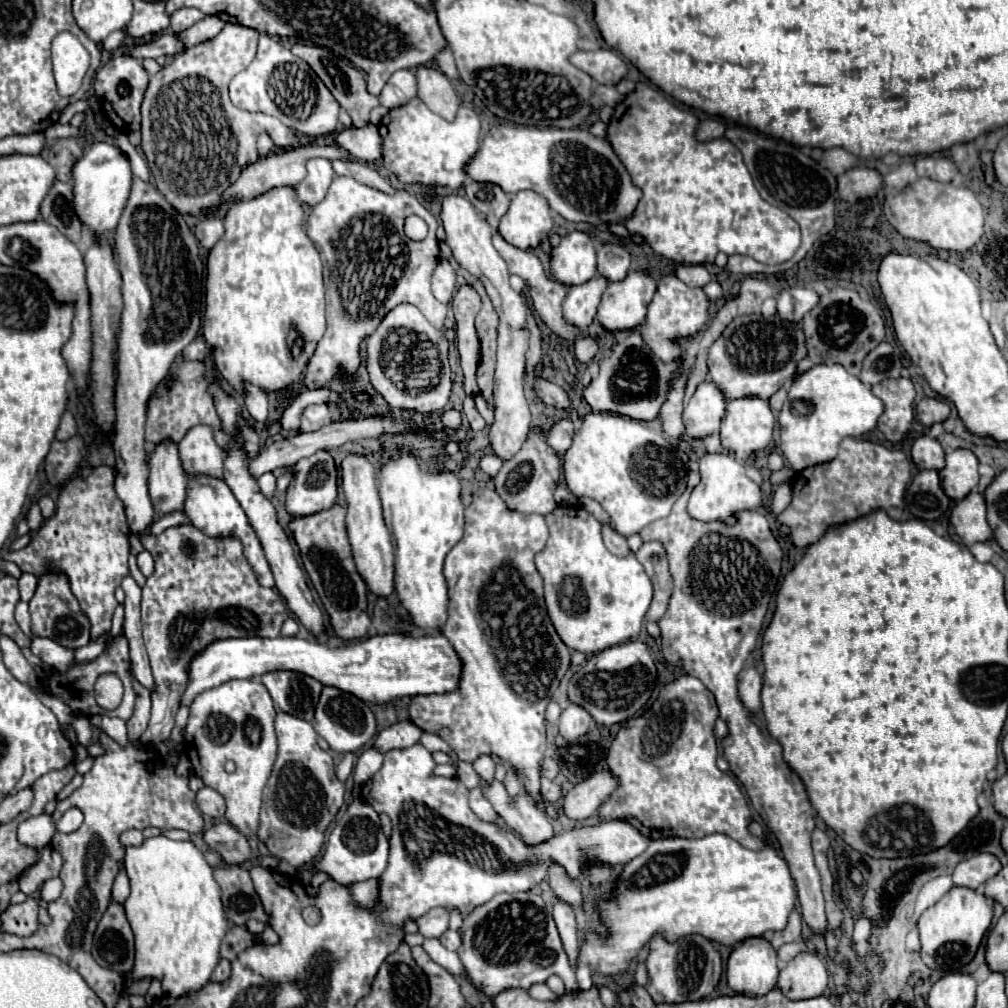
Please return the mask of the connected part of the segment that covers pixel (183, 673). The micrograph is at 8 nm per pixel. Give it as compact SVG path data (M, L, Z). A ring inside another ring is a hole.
M186 522L168 528L158 536L138 534L138 538L142 546L154 556L156 562L154 574L146 580L142 588L142 634L154 676L154 690L152 690L152 718L140 740L142 744L158 744L170 736L174 716L180 708L182 694L188 686L190 662L196 654L200 654L214 640L222 638L248 638L248 636L276 638L280 634L284 620L290 614L278 590L262 588L258 584L254 570L250 568L250 564L246 564L240 540L234 540L234 536L226 536L226 540L212 538L206 536L202 530L194 528L190 522Z

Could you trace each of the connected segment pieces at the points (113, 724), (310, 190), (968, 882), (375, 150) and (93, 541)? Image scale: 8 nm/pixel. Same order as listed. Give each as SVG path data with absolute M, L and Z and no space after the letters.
M90 716L88 718L94 726L98 726L100 730L104 730L110 738L114 738L118 744L126 744L128 736L126 736L126 724L120 718L110 718L110 716Z
M314 158L310 160L310 164L306 164L306 178L302 180L302 184L296 186L296 196L302 204L308 206L316 206L318 202L324 200L330 182L334 180L334 170L330 160L326 158Z
M976 854L968 860L962 860L952 874L952 880L956 886L964 886L964 888L980 888L986 880L994 878L1000 872L1000 862L996 856L992 854Z
M366 124L364 128L346 128L336 136L336 144L346 148L350 156L362 162L376 162L382 158L382 138L378 126Z
M100 466L88 478L78 476L78 478L68 480L64 484L64 488L60 490L56 506L58 506L58 510L54 512L54 516L48 518L44 522L44 526L40 526L38 532L34 532L30 544L18 552L6 554L4 558L16 562L22 572L32 572L34 576L44 574L50 566L54 566L54 570L58 570L58 572L66 572L70 578L70 586L74 584L72 592L78 598L84 614L90 620L90 640L96 640L98 636L110 632L112 614L114 614L114 608L118 606L118 602L114 598L114 590L116 590L116 586L120 586L122 578L128 576L128 554L130 554L128 536L130 536L130 530L126 524L124 506L114 492L112 468Z

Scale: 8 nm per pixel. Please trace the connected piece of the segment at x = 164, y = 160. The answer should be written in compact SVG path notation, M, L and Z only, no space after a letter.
M226 24L222 32L206 44L196 44L182 54L172 56L172 60L150 78L144 102L142 102L142 148L148 158L148 166L156 180L156 188L164 198L182 214L206 214L214 212L220 202L220 194L238 178L238 174L252 162L258 160L256 140L262 132L270 134L274 146L292 148L298 144L296 132L284 126L278 118L268 114L250 116L246 110L228 104L228 80L236 72L246 68L258 46L258 32L240 24Z

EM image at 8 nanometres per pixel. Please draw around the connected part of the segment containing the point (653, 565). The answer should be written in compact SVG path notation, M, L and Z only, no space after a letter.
M644 542L634 554L654 586L654 598L646 612L646 622L656 622L666 612L672 594L672 576L668 572L666 550L660 542Z

